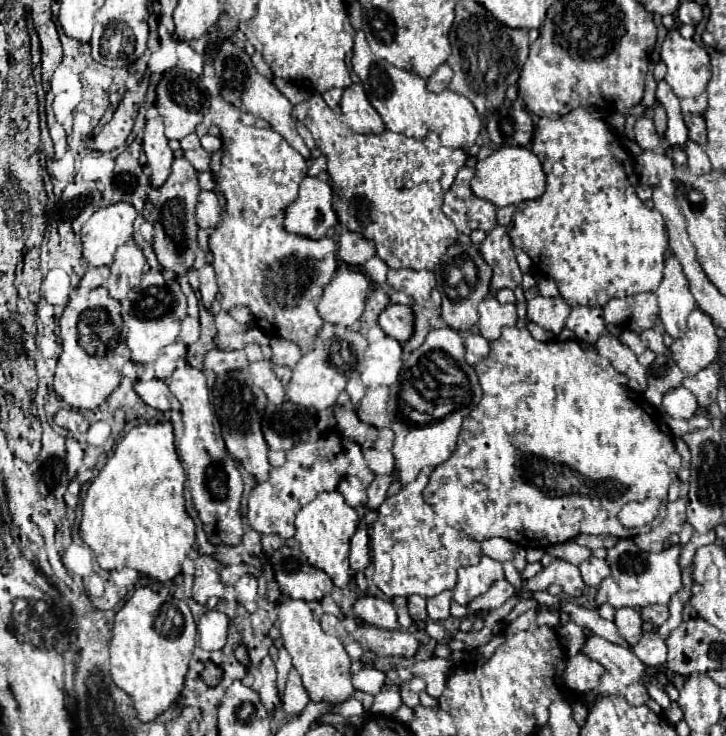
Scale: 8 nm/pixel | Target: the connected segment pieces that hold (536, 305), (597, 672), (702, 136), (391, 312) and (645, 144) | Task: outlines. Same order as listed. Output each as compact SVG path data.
M536 295L526 303L526 311L528 311L528 321L558 335L564 327L564 319L566 319L570 307L560 297Z
M578 653L574 657L568 657L566 669L562 673L562 681L572 689L590 693L592 689L598 687L602 673L604 667L598 661L586 657L584 653Z
M686 113L684 115L684 121L686 121L686 127L688 127L688 137L698 143L698 145L706 145L706 121L702 115L696 115L696 113Z
M388 305L378 317L378 327L384 335L406 343L414 331L412 309L406 305Z
M638 117L636 125L634 125L634 137L636 137L638 145L646 151L654 151L660 141L660 135L656 133L654 123L648 117Z

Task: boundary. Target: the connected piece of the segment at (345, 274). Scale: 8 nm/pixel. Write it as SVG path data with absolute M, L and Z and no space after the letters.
M342 263L318 301L318 315L332 325L356 323L364 311L368 287L370 283L360 269Z

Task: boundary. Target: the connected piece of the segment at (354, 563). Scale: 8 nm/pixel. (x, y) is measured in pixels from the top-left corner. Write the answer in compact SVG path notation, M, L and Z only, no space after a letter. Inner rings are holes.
M358 527L354 535L350 537L350 569L362 571L368 563L368 531L364 527Z

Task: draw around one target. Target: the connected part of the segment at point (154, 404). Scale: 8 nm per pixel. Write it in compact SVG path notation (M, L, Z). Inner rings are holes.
M150 379L150 381L136 381L134 383L134 393L138 399L156 411L170 411L178 409L178 401L168 393L166 383L160 379Z

